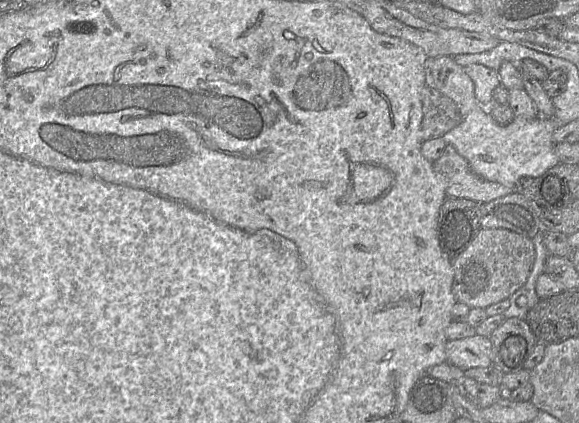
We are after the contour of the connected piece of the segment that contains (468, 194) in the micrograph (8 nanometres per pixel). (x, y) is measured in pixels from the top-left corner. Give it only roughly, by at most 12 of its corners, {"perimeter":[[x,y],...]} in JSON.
{"perimeter":[[452,145],[433,168],[446,198],[487,203],[516,190],[476,175]]}

